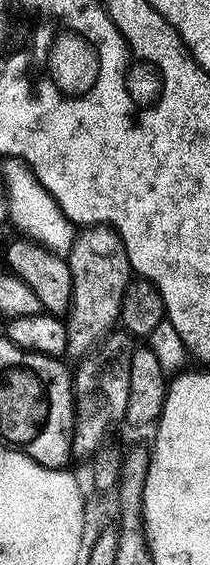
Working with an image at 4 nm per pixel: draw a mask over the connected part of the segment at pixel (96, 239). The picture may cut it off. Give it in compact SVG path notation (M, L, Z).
M105 225L80 229L75 235L73 248L65 257L69 272L73 276L71 306L65 315L66 353L79 360L90 355L94 351L91 349L110 332L111 325L119 322L123 293L128 282L132 281L133 271L119 233Z

